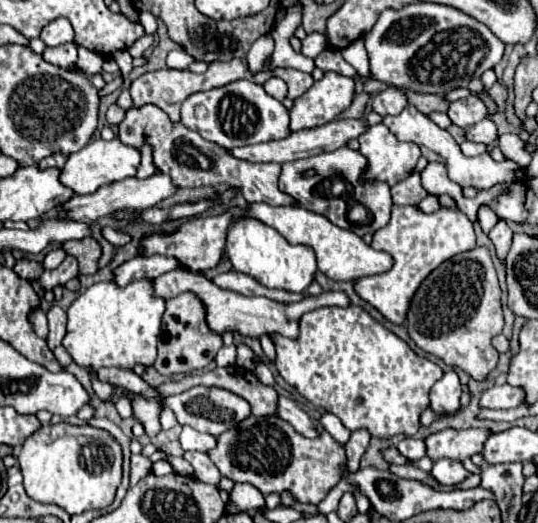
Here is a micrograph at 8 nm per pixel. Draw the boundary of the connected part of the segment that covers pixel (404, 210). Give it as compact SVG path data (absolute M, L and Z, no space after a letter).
M394 205L390 223L372 235L370 247L386 251L394 259L394 265L386 273L356 279L354 291L360 299L378 309L390 323L404 325L410 299L414 297L414 291L420 287L422 279L426 279L426 275L430 275L430 271L434 271L446 259L474 249L476 235L472 221L462 211L438 209L434 213L424 213L416 205Z

